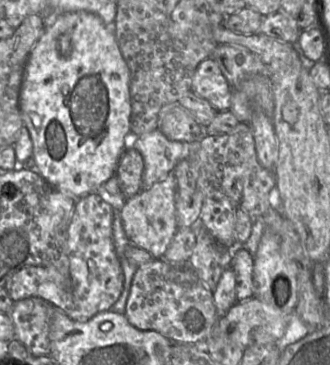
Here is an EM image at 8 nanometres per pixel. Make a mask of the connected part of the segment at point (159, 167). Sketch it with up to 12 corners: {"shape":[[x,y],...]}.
{"shape":[[157,128],[129,133],[126,149],[143,158],[143,188],[172,173],[183,143]]}

